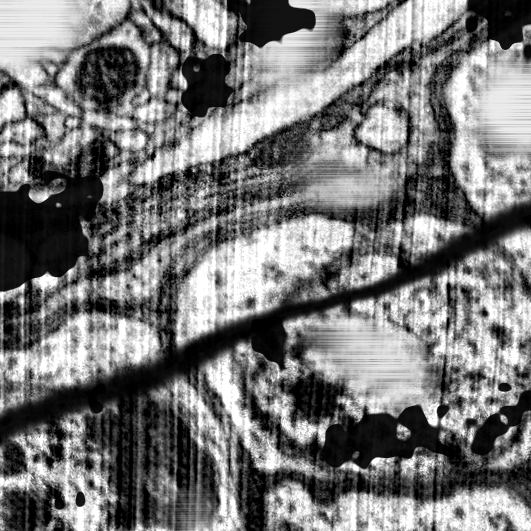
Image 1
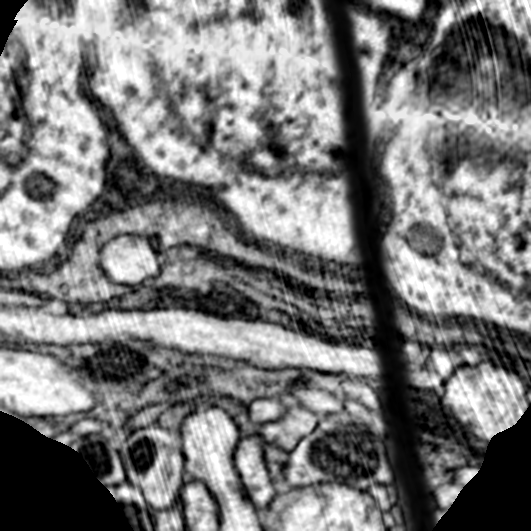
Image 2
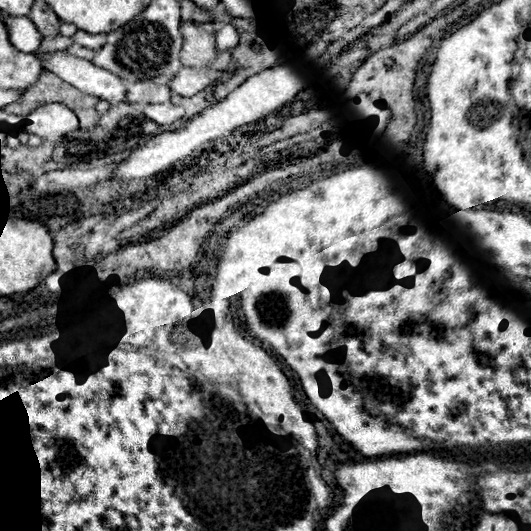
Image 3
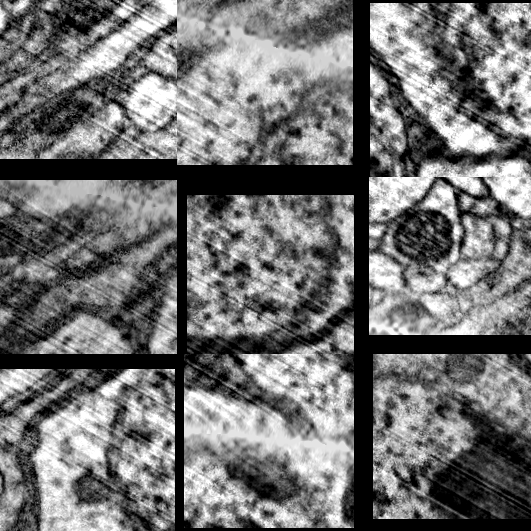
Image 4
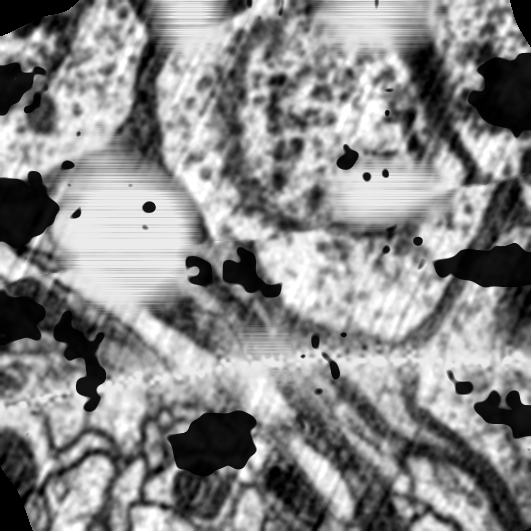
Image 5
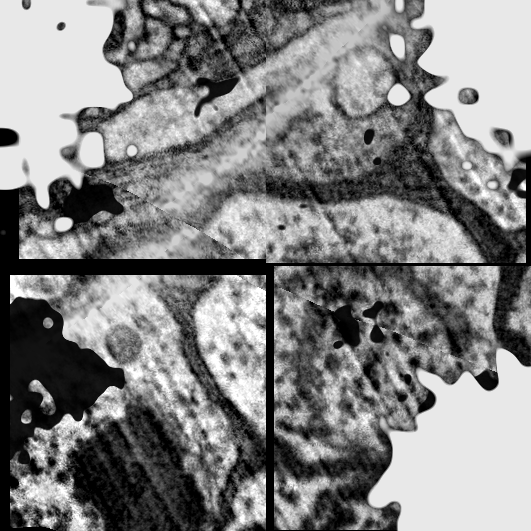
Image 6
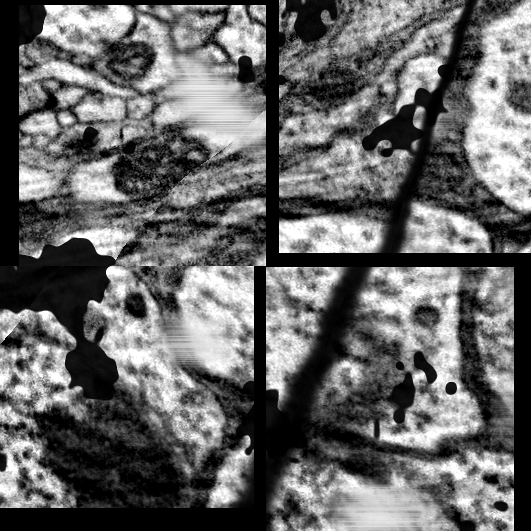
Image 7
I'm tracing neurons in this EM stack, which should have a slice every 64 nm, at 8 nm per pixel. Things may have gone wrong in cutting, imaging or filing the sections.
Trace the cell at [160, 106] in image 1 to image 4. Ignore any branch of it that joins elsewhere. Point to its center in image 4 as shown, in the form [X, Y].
[465, 274]

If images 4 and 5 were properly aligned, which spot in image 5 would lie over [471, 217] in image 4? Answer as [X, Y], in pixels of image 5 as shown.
[168, 456]

